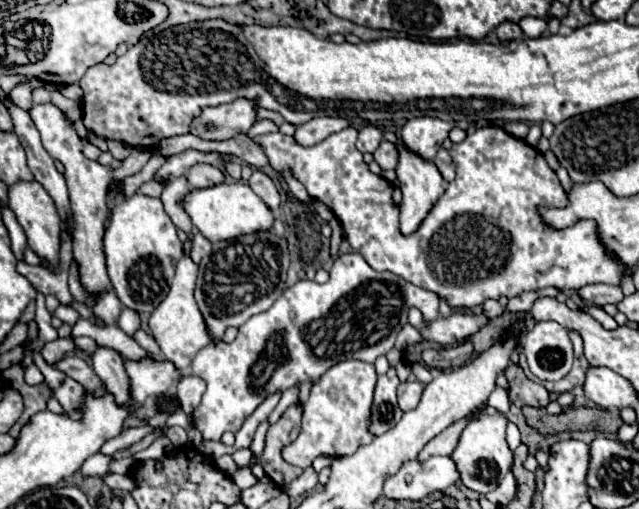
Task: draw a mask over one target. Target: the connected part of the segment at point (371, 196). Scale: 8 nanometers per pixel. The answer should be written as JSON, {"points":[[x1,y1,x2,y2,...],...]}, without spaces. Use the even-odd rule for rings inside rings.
{"points":[[348,126,346,130,328,136,322,144,308,148,296,144,294,136,286,136,282,132,256,136,254,142,264,150,274,170,292,172,292,176,304,184,312,200,324,202,334,212,344,228,348,244,356,248,356,252,360,252,374,270,388,270,416,286,432,290,454,308,474,308,486,298,512,298,546,286,554,286,558,290,578,290,598,282,620,284,622,264,612,258,596,238,596,222,580,220,564,230,550,230,542,224,536,206,566,206,566,192,542,154,530,144,506,134,502,128,486,126,468,134,464,142,452,144,450,156,456,166,456,178,448,182,444,196,434,204,424,224,420,224,420,228,410,236,400,234,398,210,392,204,392,184,370,172,368,164,362,160,362,152,356,148,356,136,358,130]]}

